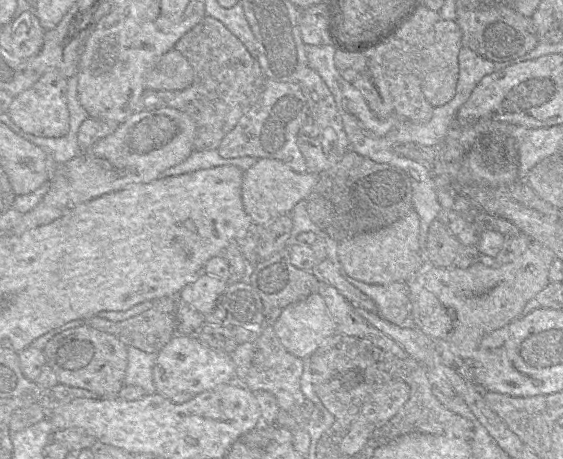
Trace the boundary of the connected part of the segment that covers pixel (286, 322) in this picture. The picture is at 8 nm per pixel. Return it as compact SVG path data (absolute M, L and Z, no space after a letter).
M317 292L302 301L288 305L272 327L285 349L301 359L310 357L336 333L335 323L328 312L325 301Z

